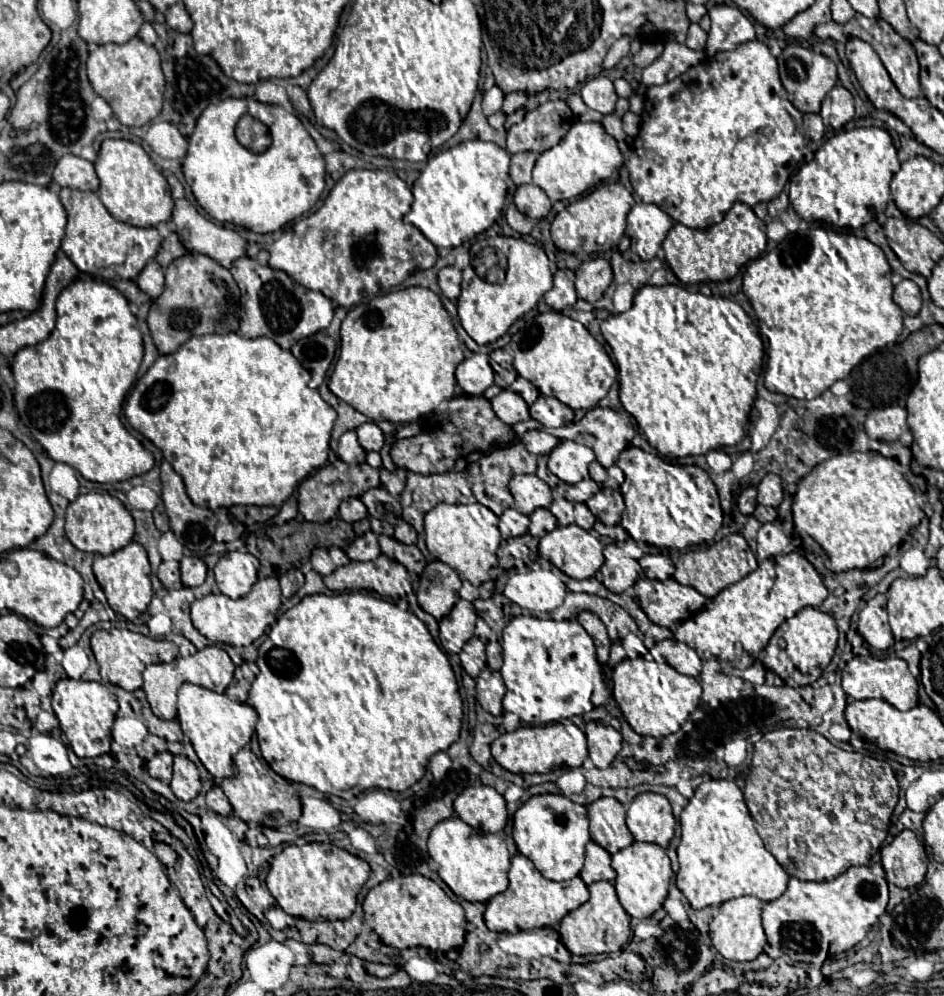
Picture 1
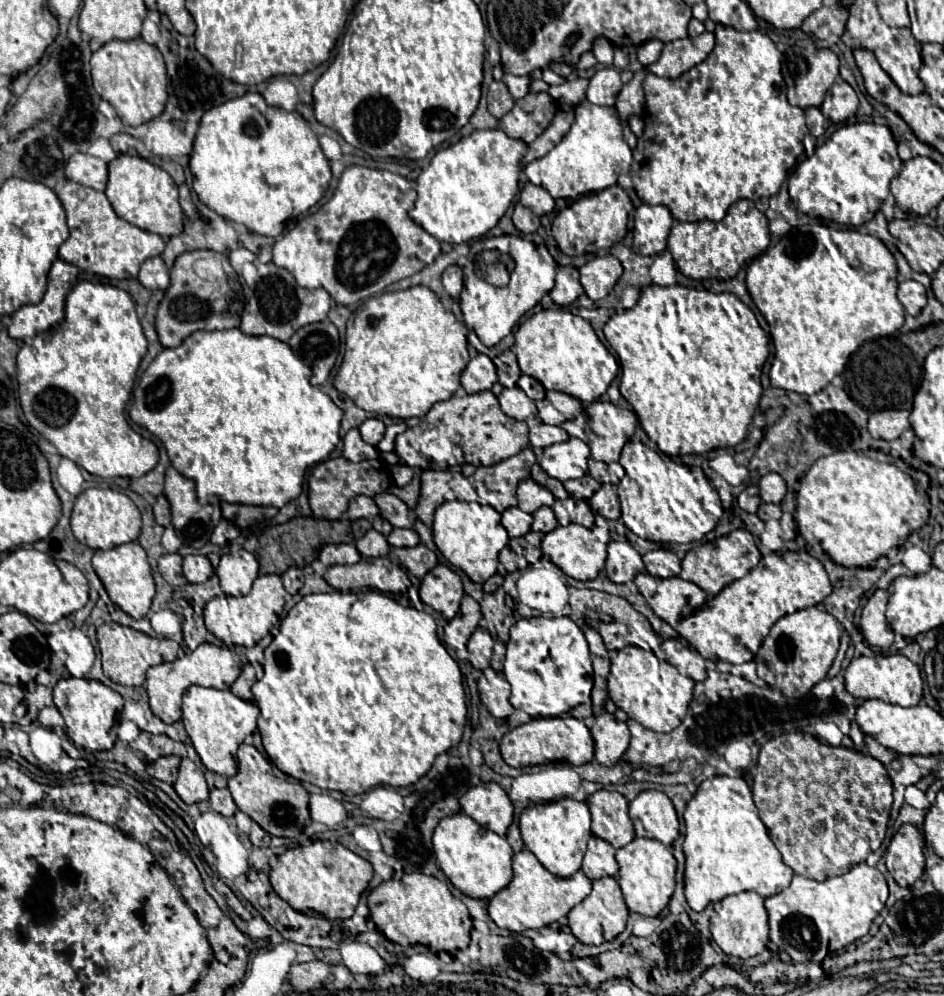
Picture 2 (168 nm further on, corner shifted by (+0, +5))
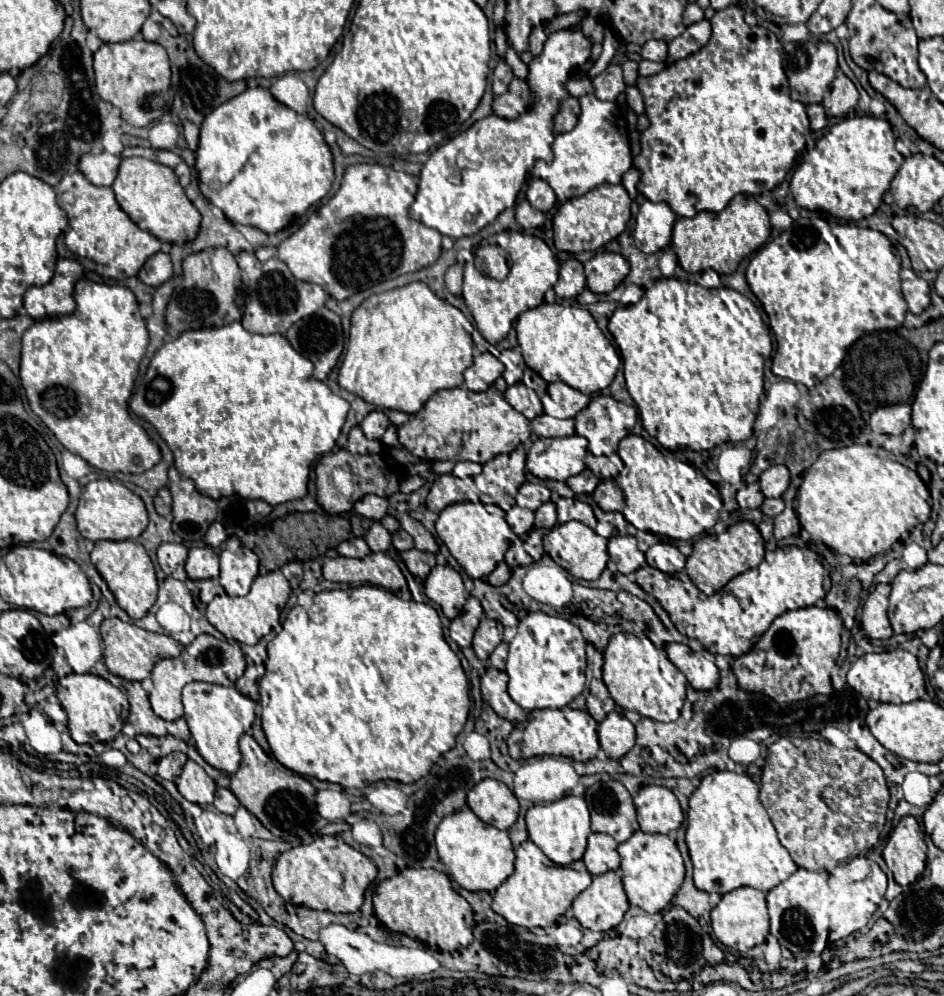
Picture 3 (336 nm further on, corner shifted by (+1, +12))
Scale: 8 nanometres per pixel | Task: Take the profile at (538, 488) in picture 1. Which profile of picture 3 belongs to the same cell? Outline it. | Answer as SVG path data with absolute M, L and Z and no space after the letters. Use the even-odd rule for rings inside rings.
M522 484L518 494L516 494L516 504L520 508L528 508L528 510L536 510L540 508L542 504L550 502L550 490L542 484Z

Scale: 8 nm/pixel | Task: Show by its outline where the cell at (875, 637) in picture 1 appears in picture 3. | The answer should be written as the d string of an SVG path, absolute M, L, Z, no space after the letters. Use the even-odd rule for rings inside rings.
M876 584L874 592L868 596L862 612L862 628L868 638L890 638L894 632L886 614L890 596L890 584Z

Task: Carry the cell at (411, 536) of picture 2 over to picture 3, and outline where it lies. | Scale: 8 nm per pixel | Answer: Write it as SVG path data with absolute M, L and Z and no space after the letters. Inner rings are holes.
M398 530L396 534L392 534L392 538L394 538L394 548L396 548L398 552L404 552L404 550L414 548L412 536L410 536L408 532L404 532L404 530Z

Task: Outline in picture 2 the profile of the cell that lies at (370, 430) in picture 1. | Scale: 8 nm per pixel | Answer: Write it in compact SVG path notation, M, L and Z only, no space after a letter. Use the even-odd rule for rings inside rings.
M371 417L371 419L367 419L367 421L363 421L363 423L361 423L359 433L361 433L361 437L363 437L363 441L365 441L365 443L369 443L369 445L373 445L373 447L377 447L377 443L383 439L385 423L383 423L381 419L377 419L377 417Z

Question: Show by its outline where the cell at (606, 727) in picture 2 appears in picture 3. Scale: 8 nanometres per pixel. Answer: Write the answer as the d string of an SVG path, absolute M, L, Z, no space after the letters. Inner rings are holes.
M610 712L598 726L600 746L608 758L622 758L636 742L636 730L632 722L620 712Z

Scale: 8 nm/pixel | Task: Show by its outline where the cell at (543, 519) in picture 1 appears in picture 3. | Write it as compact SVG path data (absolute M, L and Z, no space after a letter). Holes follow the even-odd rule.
M546 502L536 510L536 526L548 530L556 526L556 506L552 502Z

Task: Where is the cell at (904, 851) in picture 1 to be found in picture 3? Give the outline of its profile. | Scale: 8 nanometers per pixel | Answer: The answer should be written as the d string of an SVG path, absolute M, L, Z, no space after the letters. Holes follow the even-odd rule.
M904 816L884 848L884 860L900 886L912 884L926 868L924 832L914 816Z

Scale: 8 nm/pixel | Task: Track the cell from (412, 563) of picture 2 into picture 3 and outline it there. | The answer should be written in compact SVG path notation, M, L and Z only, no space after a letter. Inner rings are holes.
M412 548L408 552L402 552L400 556L402 556L406 568L410 570L410 574L416 576L416 578L420 578L420 580L424 580L430 574L430 570L436 566L436 558L432 554L420 552L416 548Z

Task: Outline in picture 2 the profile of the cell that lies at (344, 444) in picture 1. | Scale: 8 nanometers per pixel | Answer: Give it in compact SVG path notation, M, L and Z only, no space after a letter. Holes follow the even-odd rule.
M351 429L345 437L343 437L343 457L349 461L363 461L363 459L375 459L379 457L379 451L373 445L367 445L357 429Z

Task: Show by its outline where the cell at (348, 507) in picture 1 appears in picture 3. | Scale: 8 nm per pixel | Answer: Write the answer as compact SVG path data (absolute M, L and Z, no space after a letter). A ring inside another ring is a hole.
M364 496L354 504L354 512L364 518L380 522L388 514L388 500L380 496Z

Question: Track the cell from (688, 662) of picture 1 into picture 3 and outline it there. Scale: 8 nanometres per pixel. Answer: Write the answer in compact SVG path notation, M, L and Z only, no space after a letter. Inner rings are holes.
M668 644L666 654L694 690L716 690L720 682L720 670L712 660L692 652L686 644Z

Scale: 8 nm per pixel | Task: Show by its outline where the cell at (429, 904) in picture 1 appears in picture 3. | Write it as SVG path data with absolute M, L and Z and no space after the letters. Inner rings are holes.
M406 868L380 882L374 892L374 914L388 930L406 934L434 948L438 946L442 952L454 952L472 942L472 906L452 888L450 878L444 872L432 868Z

